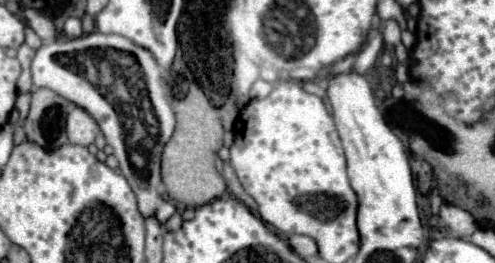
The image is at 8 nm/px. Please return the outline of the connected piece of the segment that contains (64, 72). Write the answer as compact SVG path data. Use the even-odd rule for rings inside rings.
M88 33L78 39L62 39L48 45L42 45L36 51L36 57L32 61L32 81L36 87L48 87L56 91L60 97L76 103L78 107L86 109L102 129L106 143L114 149L114 155L120 163L122 175L128 179L132 191L138 199L138 209L144 217L158 217L160 223L168 221L176 207L168 201L164 201L158 193L160 185L160 155L164 149L164 143L174 133L174 111L166 99L164 93L164 81L162 81L162 67L156 63L154 55L132 43L130 39L122 35L104 35L104 33Z

